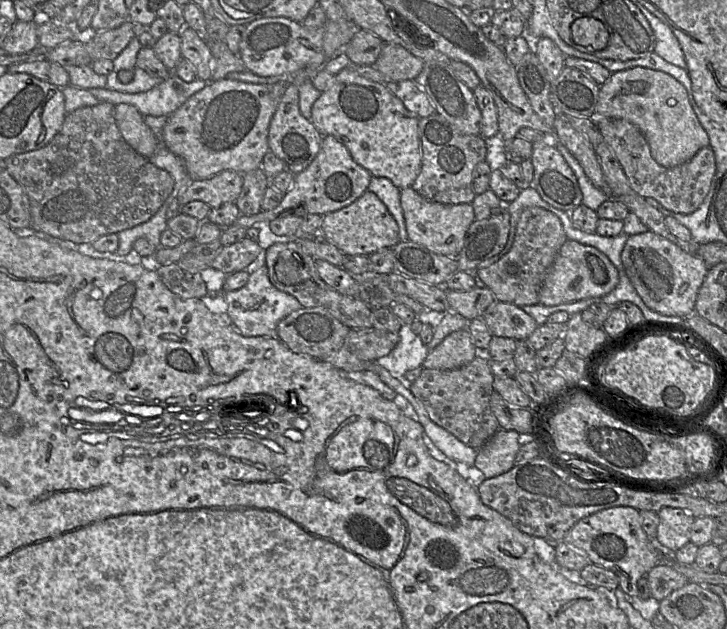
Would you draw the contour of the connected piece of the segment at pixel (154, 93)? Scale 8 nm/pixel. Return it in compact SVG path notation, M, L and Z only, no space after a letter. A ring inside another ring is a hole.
M175 74L146 92L125 93L104 88L85 88L99 101L113 105L125 103L134 106L143 116L168 117L177 110L189 97L203 89L207 83L195 79L185 82Z

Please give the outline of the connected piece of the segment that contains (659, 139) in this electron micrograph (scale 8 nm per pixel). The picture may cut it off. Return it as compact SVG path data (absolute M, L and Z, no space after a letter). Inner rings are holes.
M635 67L612 73L600 87L595 115L624 119L638 127L649 144L652 158L665 168L679 166L709 146L708 134L689 102L687 90L662 71Z

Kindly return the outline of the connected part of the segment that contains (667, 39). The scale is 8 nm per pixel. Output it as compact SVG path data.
M636 1L632 2L641 10L655 34L656 44L654 53L670 64L686 69L683 50L670 27Z

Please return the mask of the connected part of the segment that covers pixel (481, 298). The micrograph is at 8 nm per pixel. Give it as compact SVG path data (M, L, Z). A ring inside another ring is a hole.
M477 286L465 292L446 289L446 299L452 312L469 321L482 317L483 312L496 301L491 290Z

